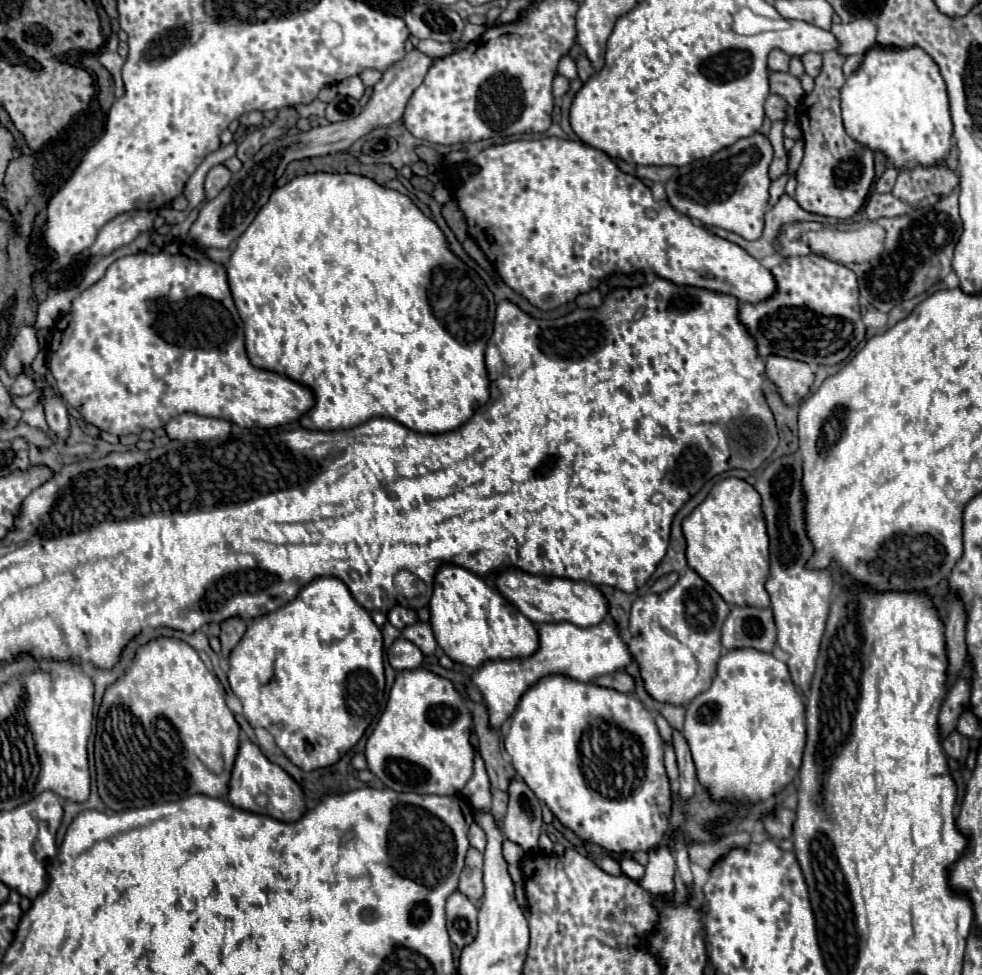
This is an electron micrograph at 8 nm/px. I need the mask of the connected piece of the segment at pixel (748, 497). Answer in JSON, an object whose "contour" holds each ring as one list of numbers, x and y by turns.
{"contour":[[734,477,722,479,720,483,712,487,710,495,682,521,682,531,688,543,686,547,688,565,704,581,708,581,728,605,748,605,748,607,758,607,758,609,770,607,770,597,764,589,764,583,768,579,768,567,770,567,768,565,768,535,766,535,764,515,760,509,760,495,752,485]]}

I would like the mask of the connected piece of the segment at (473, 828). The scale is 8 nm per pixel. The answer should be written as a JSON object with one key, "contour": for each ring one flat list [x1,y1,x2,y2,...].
{"contour":[[476,823,470,825,468,841,470,841,470,847,474,847,474,849,478,849,478,851,484,851,484,847,486,847,486,835,484,835,484,831,482,831]]}

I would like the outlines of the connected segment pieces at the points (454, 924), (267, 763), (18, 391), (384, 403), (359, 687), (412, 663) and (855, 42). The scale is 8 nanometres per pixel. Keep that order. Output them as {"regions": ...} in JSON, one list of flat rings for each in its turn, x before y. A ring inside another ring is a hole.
{"regions":[[[454,891,448,897,446,903,446,921,448,921,448,935,450,941,458,947,464,949,474,941,478,929,476,929,476,907,474,903,464,897,460,891]],[[242,741,238,747,238,755,234,761,234,769,232,769,232,777,228,783,228,801,238,807,238,809,246,809,252,813,266,813,278,821,296,821,304,815,306,805,304,805,304,795,300,785,276,763,272,763,258,745,254,745,252,741],[258,795,266,795,268,803,264,807,260,807,254,799]],[[22,373,22,375,18,375,15,385,10,387,10,395,15,394,22,397,23,395,30,394,34,389,35,385,33,381,28,377,28,375,26,375,26,373]],[[306,173,278,187,270,195,268,203,258,211,250,227,236,241,226,275,234,303,240,309,240,317,244,321,246,351,252,365,286,375,314,391,316,403,300,419,304,429,338,431,366,423,372,417,388,417,418,433,446,433,466,423,472,413,490,397,484,349,486,341,490,339,492,319,496,313,492,291,474,269,470,269,450,251,442,229,430,217,426,217,408,195,388,189,374,179,356,173]],[[320,577,308,583,288,605,250,623,230,653,228,681,242,703,242,715,248,723,270,731,276,745,296,767,304,771,328,767,358,743,366,727,386,705,382,633,368,611,354,601,344,581]],[[404,637,396,639,396,641,392,643,392,647,388,649,388,663,390,663,392,669,396,669,396,671,418,669,418,667,422,665,422,661,424,661,422,651,420,651,414,643,406,641]],[[858,17,848,24,833,23,831,32,836,35,842,55,864,55,876,41,876,22,874,17]]]}

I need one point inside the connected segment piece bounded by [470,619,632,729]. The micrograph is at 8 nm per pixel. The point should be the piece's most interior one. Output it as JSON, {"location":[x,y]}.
{"location":[584,654]}

